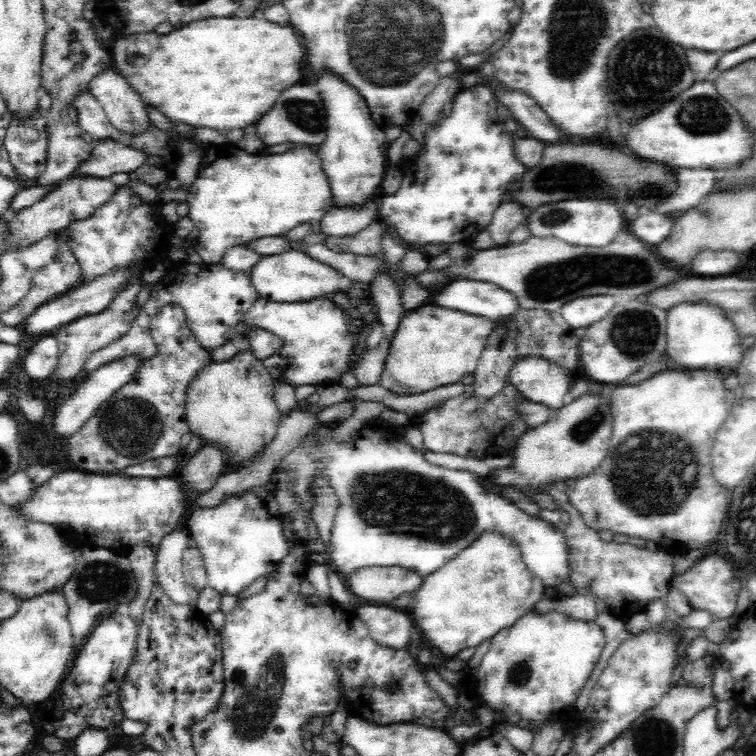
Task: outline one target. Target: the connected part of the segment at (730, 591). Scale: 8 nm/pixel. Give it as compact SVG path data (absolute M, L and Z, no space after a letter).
M708 553L699 559L692 568L686 570L680 576L674 576L669 580L669 586L680 590L686 596L693 610L706 610L710 612L713 620L728 618L734 614L736 608L736 592L732 587L732 581L737 577L733 567L725 558Z

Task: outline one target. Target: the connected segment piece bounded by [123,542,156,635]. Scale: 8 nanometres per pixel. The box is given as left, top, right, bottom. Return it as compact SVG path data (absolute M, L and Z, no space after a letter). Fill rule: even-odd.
M136 544L126 550L131 562L131 569L136 578L137 591L135 597L129 602L123 610L135 622L136 635L137 628L142 624L144 616L144 606L150 598L152 587L155 585L155 562L154 547L147 544Z

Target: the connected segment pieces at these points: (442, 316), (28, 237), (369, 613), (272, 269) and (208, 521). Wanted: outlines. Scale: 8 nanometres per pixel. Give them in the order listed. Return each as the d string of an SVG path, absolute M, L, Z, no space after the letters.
M432 304L408 311L390 342L390 353L378 384L391 393L408 396L458 383L463 376L475 372L495 326L486 318Z
M72 174L62 181L56 190L50 191L44 198L32 206L12 212L7 217L7 242L18 251L33 246L49 233L68 227L72 222L84 220L92 216L100 206L106 204L119 190L119 186L108 178L94 178L93 176L80 176Z
M360 606L356 616L368 627L369 635L378 644L394 649L412 648L412 618L386 606Z
M292 249L277 255L261 256L260 260L248 272L254 289L260 298L278 303L300 303L314 301L315 299L330 299L334 294L348 294L352 282L346 275L342 275L333 266L322 264L310 258L302 250Z
M270 484L269 486L254 486L226 495L218 506L198 507L188 516L188 519L184 519L185 526L188 526L188 534L196 540L197 549L204 557L207 586L221 595L237 595L255 580L270 575L290 551L290 542L286 541L286 536L282 533L281 516L282 514L278 511L275 489Z

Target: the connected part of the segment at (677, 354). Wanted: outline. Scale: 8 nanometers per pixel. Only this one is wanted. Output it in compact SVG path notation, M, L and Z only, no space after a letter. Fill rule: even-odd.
M686 303L674 306L666 312L666 357L687 370L716 371L723 367L733 372L738 370L745 353L740 346L741 339L732 322L726 319L726 314L718 307L710 307L706 303Z

